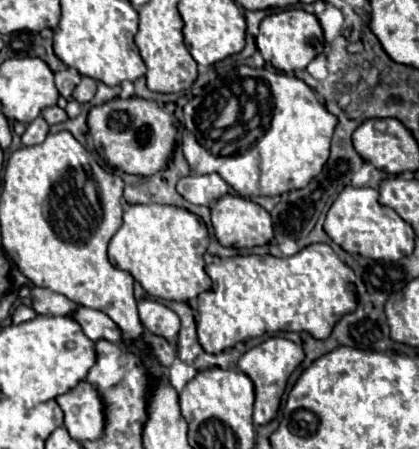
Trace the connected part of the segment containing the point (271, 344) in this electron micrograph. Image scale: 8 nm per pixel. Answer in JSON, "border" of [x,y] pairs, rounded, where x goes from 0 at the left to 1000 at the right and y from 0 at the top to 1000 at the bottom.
{"border":[[[644,751],[573,795],[568,817],[578,831],[587,831],[601,844],[606,866],[611,866],[611,898],[606,898],[606,942],[611,947],[644,942],[659,929],[687,840],[721,808],[721,800],[726,800],[721,773],[678,751]]]}

